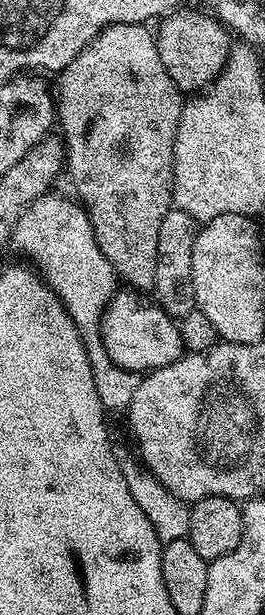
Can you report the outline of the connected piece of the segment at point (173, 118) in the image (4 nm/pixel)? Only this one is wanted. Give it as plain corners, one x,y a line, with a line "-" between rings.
116,24
104,28
104,32
95,36
82,49
80,56
76,56
76,60
72,60
72,64
68,64
60,71
57,75
58,90
56,86
56,122
59,127
62,125
60,134
66,147
64,166
68,174
70,170
70,178
74,181
75,192
73,191
73,193
76,195
77,201
84,207
86,215
90,217
96,244
100,244
100,252
104,252
108,264
112,264
115,275
121,281
123,278
126,281
123,283
135,292
143,292
142,290
150,292
154,289
156,244
160,244
160,223
164,221
164,216
168,216
168,212
174,206
174,141
184,101
183,91
179,90
177,84
172,80
172,76
168,76
168,72
164,72
164,60
160,60
155,35
151,31
149,34
146,29
147,27
142,24

